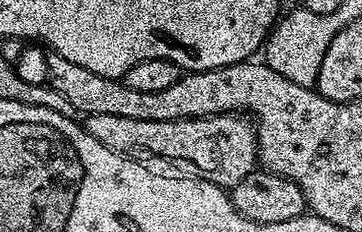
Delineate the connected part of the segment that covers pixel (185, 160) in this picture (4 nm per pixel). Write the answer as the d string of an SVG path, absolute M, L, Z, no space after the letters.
M242 113L210 114L204 118L182 118L181 120L128 120L125 116L97 116L88 114L85 129L93 140L101 140L105 148L121 156L131 158L137 164L156 172L166 172L171 176L200 178L213 184L230 188L236 186L245 176L249 176L257 166L259 141L255 138L255 124Z

